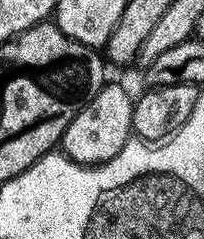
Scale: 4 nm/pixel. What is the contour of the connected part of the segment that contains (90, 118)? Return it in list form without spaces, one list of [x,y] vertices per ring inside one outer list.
[[[113,84],[102,86],[100,92],[96,92],[96,96],[92,96],[92,100],[88,104],[84,104],[84,108],[80,108],[80,112],[76,112],[76,116],[72,116],[72,124],[68,124],[68,128],[64,128],[64,136],[60,143],[61,153],[82,166],[99,166],[112,160],[112,156],[119,154],[124,148],[124,144],[128,144],[132,140],[134,134],[132,128],[133,111],[134,98],[124,87],[113,86]]]

